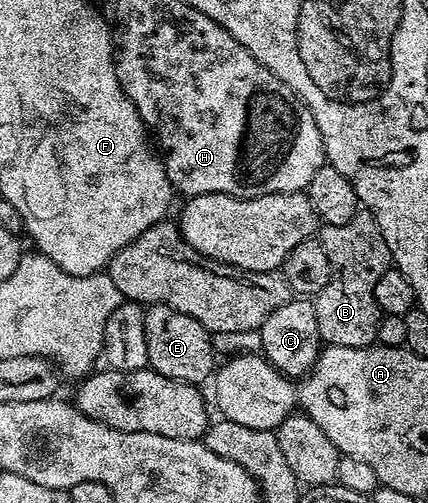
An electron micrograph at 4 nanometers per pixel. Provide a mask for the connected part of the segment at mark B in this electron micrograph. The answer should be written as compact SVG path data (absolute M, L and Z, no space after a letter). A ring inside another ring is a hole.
M368 213L351 217L351 221L347 221L345 225L324 224L320 228L319 238L323 249L327 249L327 261L331 261L331 281L327 281L325 288L316 295L313 304L315 317L319 321L322 344L330 347L372 347L377 343L377 325L382 317L375 301L375 284L391 267L387 241L383 241L379 225Z

